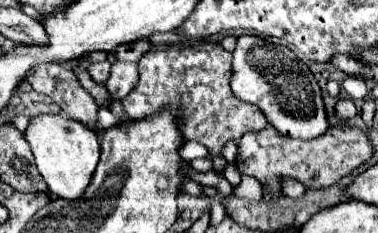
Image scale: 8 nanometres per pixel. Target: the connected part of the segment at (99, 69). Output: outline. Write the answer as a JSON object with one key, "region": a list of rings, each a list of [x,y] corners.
{"region":[[[107,60],[89,66],[89,74],[91,74],[91,78],[93,78],[97,84],[103,84],[103,82],[105,82],[105,78],[109,76],[109,70],[111,70],[111,64],[109,64]]]}

